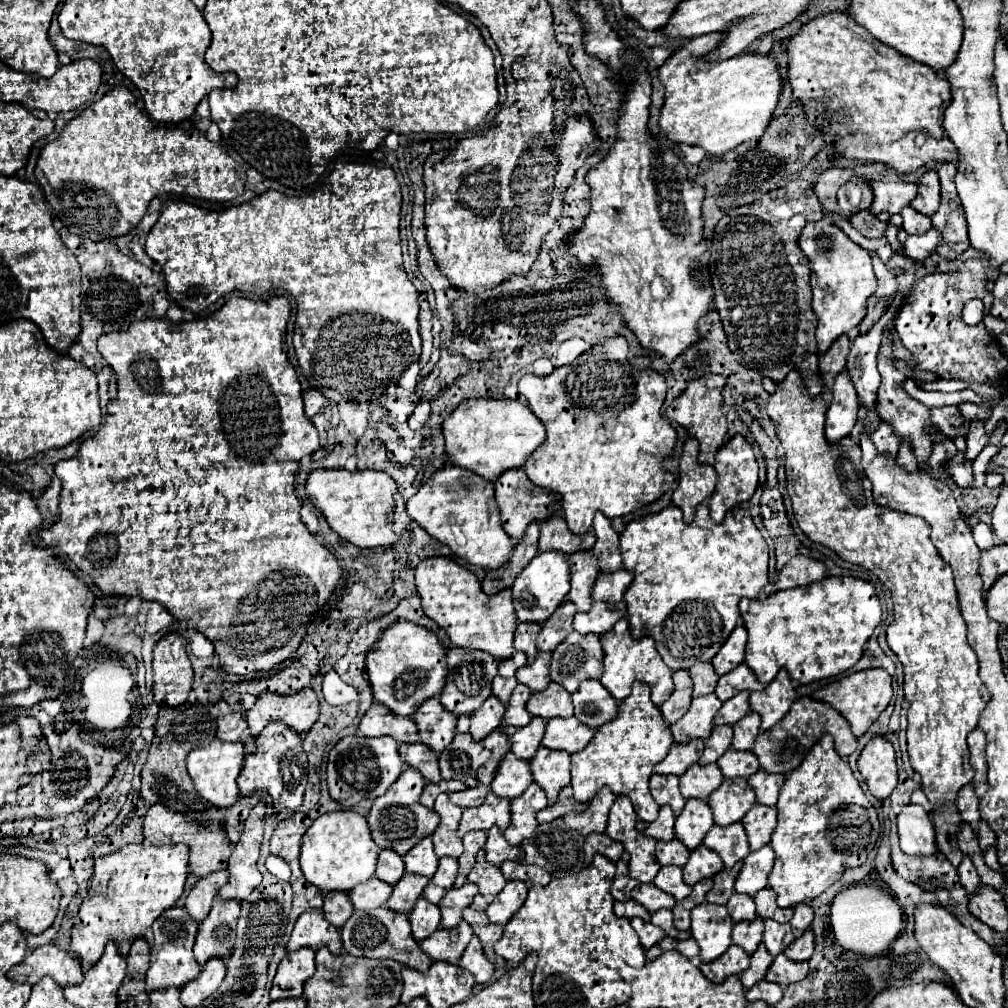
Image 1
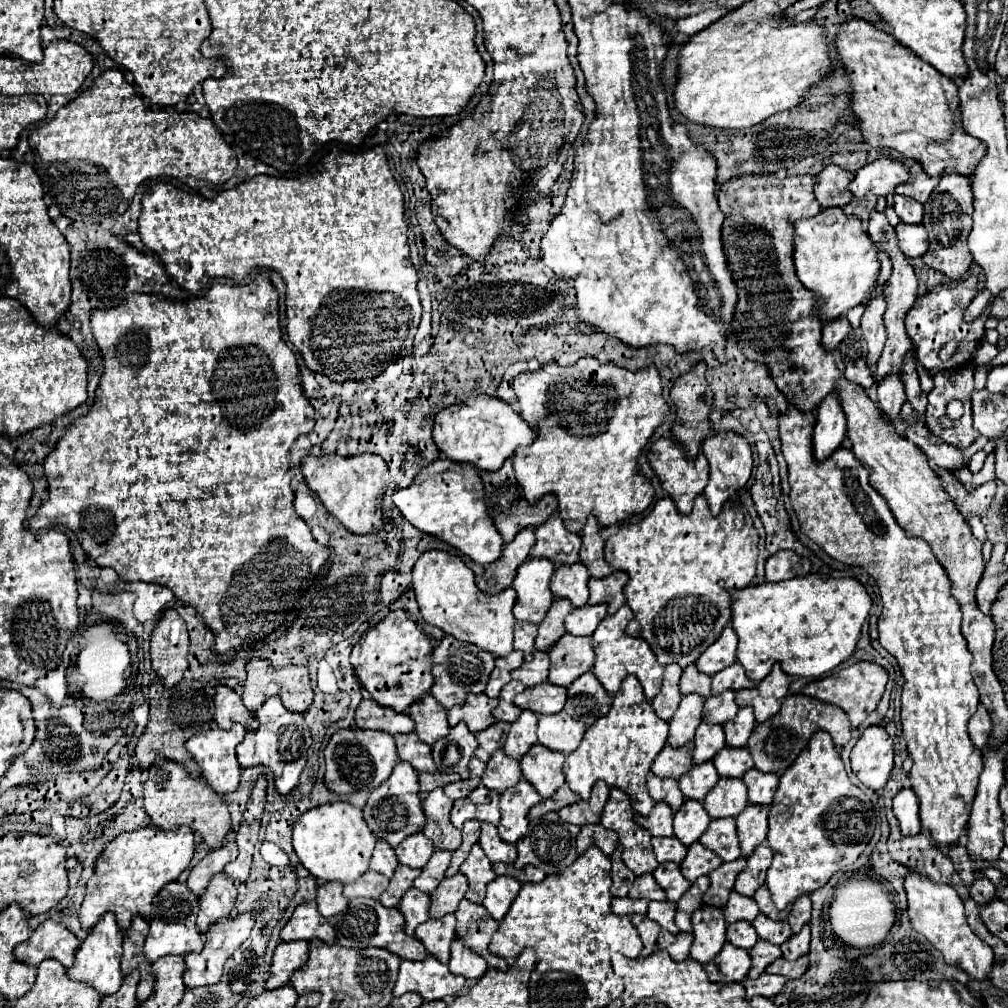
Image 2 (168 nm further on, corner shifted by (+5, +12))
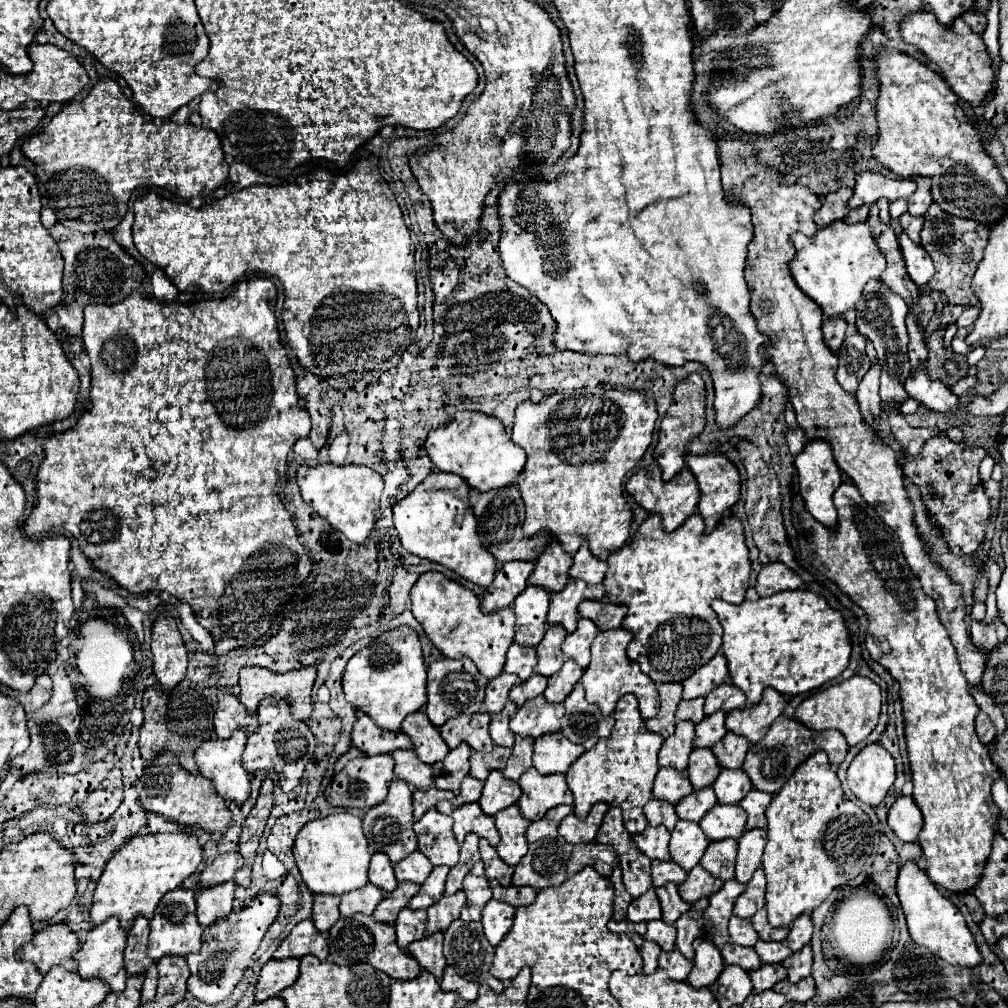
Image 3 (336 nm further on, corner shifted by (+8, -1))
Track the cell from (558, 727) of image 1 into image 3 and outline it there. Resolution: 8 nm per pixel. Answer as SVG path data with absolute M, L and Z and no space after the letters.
M560 731L542 735L534 743L534 767L544 773L566 773L568 767L584 753L584 747L566 739Z

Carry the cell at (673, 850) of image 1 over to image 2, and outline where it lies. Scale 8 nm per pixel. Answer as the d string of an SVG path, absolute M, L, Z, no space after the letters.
M675 836L671 838L653 838L653 850L657 862L677 862L681 864L687 856L687 846L683 846Z

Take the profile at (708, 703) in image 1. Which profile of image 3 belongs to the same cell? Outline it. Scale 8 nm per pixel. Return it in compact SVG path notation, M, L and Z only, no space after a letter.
M678 721L676 731L672 737L668 737L660 749L660 765L662 767L674 767L674 769L686 769L688 755L694 749L694 723L692 721Z

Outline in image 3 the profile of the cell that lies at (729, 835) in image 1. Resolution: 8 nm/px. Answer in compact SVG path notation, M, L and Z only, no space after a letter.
M736 839L712 841L700 859L700 865L722 881L730 881L734 877L734 863L736 863Z

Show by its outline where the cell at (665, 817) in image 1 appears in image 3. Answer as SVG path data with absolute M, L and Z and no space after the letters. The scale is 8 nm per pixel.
M648 825L642 833L632 835L632 839L638 845L638 849L644 851L644 855L648 855L650 859L660 859L660 861L670 859L670 851L668 851L670 831L666 827Z

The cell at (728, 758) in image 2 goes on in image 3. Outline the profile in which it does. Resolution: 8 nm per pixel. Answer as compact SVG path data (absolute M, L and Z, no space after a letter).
M722 769L712 787L716 791L718 803L734 805L744 799L744 795L752 789L752 783L742 769Z

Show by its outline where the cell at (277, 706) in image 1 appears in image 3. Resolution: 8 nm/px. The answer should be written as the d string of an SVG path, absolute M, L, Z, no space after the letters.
M244 667L240 671L240 701L246 707L248 713L256 713L256 707L264 697L280 697L290 701L290 713L296 719L308 719L312 713L312 685L316 679L316 669L314 667L304 667L298 671L288 671L288 673L274 673L262 667Z

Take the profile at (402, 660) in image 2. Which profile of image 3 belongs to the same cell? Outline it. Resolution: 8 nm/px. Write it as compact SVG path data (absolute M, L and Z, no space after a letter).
M402 625L376 637L368 647L350 657L342 681L348 703L364 711L378 727L398 731L404 717L426 705L426 665L418 635Z

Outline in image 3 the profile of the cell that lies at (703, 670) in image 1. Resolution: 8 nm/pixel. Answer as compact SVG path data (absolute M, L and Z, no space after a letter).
M696 697L696 699L682 699L678 709L676 709L676 719L688 719L694 723L700 723L704 717L704 697Z

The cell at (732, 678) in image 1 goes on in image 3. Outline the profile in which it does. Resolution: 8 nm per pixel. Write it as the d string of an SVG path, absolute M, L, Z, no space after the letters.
M722 683L720 687L712 689L706 695L704 713L712 715L714 711L732 711L732 709L744 709L744 707L746 707L746 695L732 683Z

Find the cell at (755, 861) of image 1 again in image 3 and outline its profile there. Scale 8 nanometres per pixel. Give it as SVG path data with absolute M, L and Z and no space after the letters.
M756 869L746 891L736 899L734 915L742 919L750 919L758 909L764 907L764 893L766 893L766 875L762 869Z

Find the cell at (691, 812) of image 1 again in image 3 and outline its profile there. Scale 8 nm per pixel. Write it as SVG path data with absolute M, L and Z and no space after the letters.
M678 821L672 839L670 839L670 855L672 861L676 861L682 869L690 871L694 865L698 865L700 857L704 855L710 839L704 835L698 823L692 821Z

